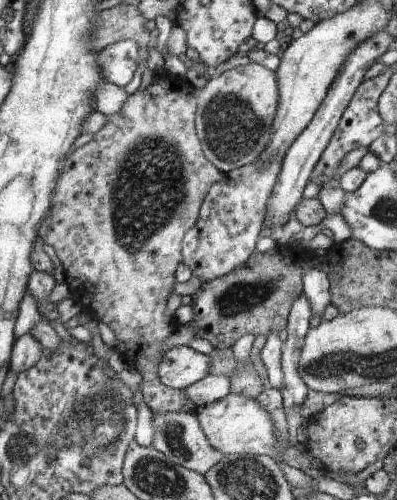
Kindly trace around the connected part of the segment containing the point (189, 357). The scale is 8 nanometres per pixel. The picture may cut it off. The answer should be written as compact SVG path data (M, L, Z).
M179 345L164 354L158 371L167 386L184 389L210 374L210 356L189 345Z

